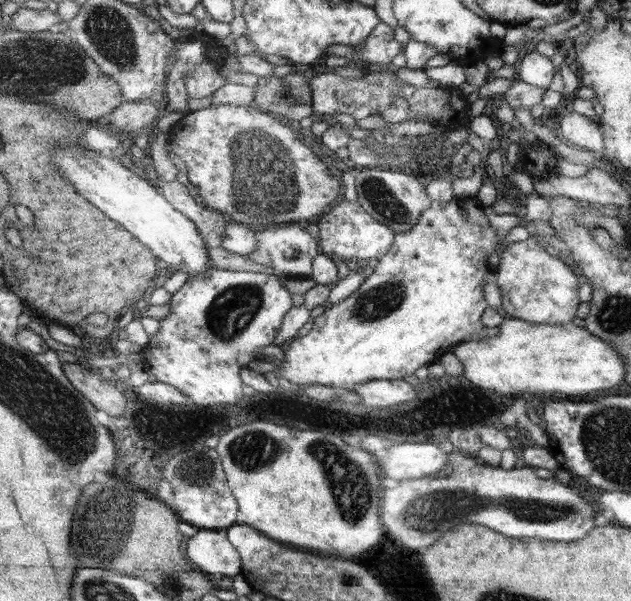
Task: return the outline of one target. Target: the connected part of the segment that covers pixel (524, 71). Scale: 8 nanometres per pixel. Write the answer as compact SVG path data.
M529 47L517 64L520 79L536 87L550 89L557 67L550 58L540 55L538 51Z

